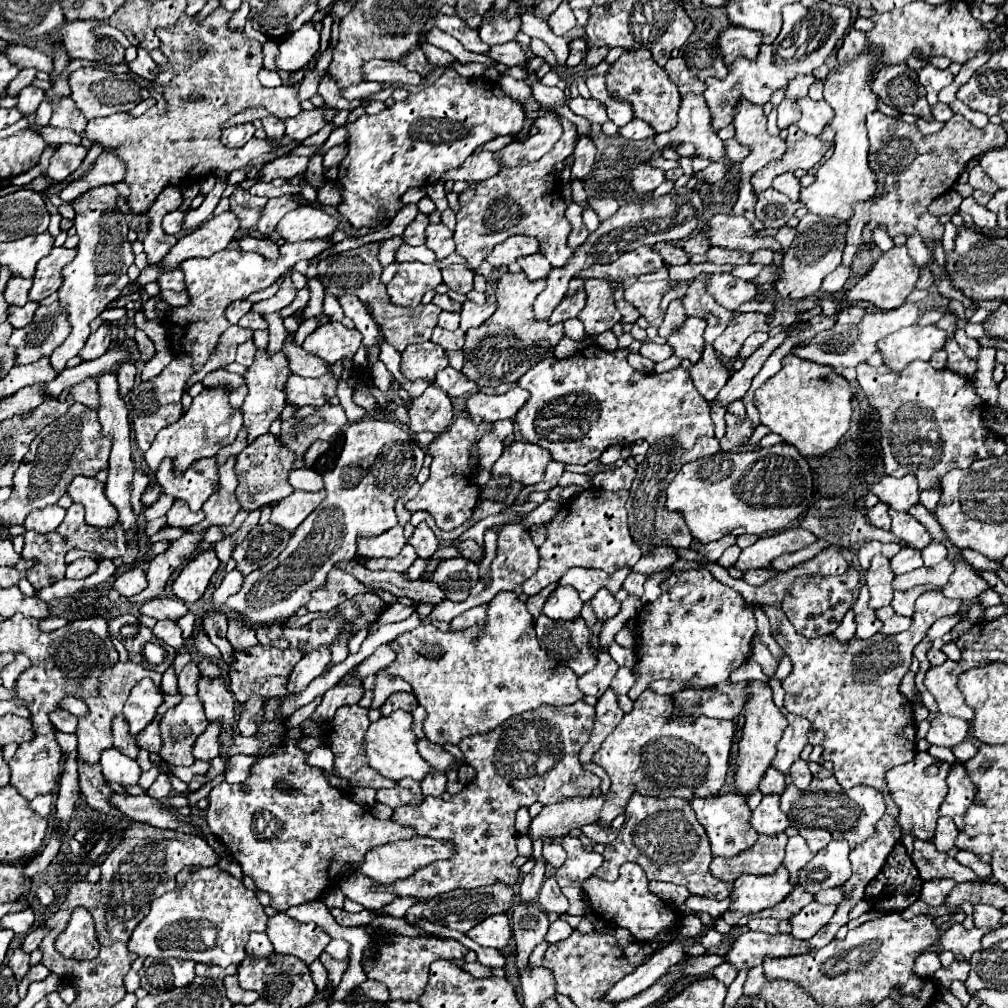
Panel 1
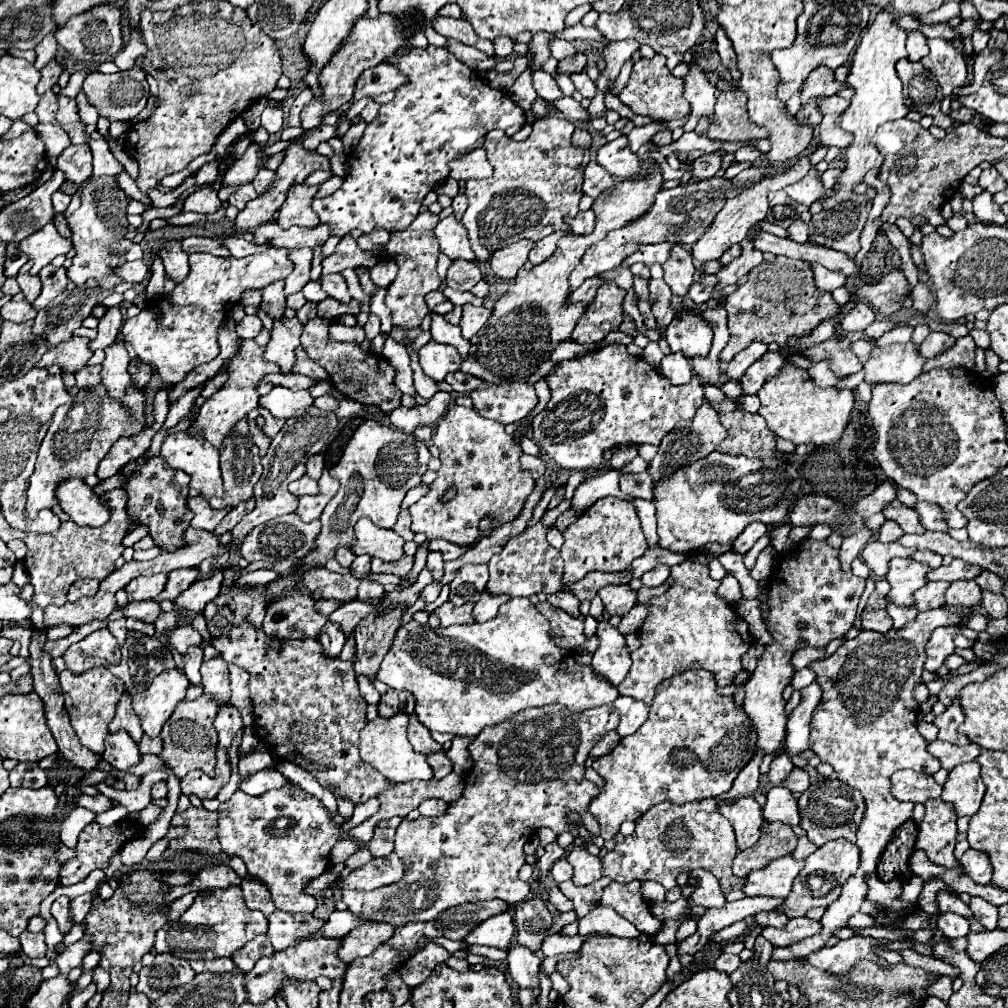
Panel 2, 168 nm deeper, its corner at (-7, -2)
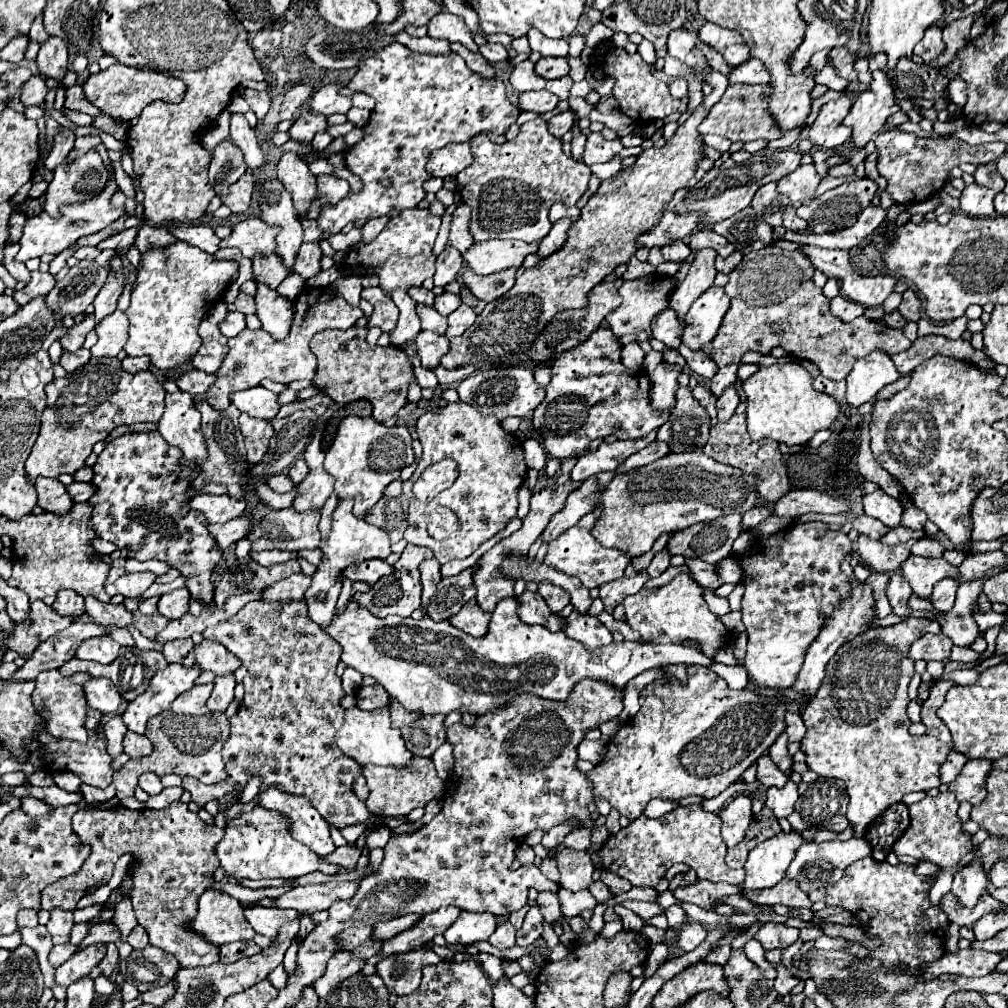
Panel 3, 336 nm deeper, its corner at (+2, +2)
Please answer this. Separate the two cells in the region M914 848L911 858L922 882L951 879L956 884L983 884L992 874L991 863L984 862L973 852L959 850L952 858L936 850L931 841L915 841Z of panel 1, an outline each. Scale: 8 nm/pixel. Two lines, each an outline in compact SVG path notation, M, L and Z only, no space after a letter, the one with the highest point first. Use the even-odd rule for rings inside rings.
M915 841L914 848L911 858L922 882L951 879L956 884L983 884L986 881L946 852L936 850L931 841Z
M959 850L956 855L954 858L959 864L969 868L977 876L989 880L990 874L992 874L991 863L984 862L978 854L973 854L967 850Z

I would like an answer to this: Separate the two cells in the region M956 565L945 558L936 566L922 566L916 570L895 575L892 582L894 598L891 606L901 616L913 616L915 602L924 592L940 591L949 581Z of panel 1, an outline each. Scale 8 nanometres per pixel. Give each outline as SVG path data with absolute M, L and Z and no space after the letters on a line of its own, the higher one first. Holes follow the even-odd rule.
M945 558L936 564L936 566L922 566L916 570L895 575L892 582L894 591L906 591L920 585L936 585L943 588L949 581L951 574L956 569L956 565L949 558Z
M920 585L906 591L894 591L894 598L891 601L891 606L897 614L901 616L913 616L915 602L917 598L924 592L940 591L936 585Z

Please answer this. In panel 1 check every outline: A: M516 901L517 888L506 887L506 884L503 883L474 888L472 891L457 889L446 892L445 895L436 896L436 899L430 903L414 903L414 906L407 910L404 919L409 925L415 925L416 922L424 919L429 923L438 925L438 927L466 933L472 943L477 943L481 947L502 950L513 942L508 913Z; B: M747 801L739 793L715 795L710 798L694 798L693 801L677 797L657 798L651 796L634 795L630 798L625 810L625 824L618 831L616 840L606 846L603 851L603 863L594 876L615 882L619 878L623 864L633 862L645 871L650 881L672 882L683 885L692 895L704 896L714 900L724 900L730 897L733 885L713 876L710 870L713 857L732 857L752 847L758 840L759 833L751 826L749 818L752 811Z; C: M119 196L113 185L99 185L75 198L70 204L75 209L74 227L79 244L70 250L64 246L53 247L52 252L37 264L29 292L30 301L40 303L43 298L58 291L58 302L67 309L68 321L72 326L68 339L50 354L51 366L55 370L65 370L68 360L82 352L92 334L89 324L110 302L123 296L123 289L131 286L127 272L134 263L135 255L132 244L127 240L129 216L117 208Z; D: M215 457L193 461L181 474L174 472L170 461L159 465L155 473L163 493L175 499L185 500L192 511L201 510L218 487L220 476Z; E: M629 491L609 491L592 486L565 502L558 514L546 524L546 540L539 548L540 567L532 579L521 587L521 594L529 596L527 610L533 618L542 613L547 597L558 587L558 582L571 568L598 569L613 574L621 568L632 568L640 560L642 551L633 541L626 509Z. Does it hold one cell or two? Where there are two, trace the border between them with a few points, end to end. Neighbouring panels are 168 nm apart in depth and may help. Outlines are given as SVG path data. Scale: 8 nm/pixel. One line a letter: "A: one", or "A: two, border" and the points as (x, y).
A: two, border (507, 913), (489, 915), (465, 932)
B: two, border (690, 801), (689, 803), (696, 819), (705, 830), (710, 850), (714, 856)
C: two, border (76, 248), (73, 258), (60, 271), (61, 284), (58, 291)
D: one
E: two, border (557, 583), (552, 582), (545, 585), (530, 597)

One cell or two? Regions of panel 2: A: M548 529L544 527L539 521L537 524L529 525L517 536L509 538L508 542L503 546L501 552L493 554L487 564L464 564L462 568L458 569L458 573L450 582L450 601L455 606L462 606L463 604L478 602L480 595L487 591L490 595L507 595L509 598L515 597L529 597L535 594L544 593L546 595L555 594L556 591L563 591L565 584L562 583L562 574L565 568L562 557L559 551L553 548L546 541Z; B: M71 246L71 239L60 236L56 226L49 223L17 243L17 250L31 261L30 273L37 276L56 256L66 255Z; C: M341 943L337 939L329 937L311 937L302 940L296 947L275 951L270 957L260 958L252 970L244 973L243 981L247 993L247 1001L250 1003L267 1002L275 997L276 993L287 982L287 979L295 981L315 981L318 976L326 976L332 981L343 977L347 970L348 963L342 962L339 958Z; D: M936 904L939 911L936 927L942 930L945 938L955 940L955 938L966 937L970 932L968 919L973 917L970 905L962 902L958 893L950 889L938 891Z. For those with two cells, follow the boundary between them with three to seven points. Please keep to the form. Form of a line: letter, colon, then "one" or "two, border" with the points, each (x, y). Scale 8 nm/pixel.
A: two, border (487, 564), (488, 580), (484, 587), (485, 590)
B: one
C: one
D: two, border (939, 912), (952, 911), (959, 913), (967, 919)

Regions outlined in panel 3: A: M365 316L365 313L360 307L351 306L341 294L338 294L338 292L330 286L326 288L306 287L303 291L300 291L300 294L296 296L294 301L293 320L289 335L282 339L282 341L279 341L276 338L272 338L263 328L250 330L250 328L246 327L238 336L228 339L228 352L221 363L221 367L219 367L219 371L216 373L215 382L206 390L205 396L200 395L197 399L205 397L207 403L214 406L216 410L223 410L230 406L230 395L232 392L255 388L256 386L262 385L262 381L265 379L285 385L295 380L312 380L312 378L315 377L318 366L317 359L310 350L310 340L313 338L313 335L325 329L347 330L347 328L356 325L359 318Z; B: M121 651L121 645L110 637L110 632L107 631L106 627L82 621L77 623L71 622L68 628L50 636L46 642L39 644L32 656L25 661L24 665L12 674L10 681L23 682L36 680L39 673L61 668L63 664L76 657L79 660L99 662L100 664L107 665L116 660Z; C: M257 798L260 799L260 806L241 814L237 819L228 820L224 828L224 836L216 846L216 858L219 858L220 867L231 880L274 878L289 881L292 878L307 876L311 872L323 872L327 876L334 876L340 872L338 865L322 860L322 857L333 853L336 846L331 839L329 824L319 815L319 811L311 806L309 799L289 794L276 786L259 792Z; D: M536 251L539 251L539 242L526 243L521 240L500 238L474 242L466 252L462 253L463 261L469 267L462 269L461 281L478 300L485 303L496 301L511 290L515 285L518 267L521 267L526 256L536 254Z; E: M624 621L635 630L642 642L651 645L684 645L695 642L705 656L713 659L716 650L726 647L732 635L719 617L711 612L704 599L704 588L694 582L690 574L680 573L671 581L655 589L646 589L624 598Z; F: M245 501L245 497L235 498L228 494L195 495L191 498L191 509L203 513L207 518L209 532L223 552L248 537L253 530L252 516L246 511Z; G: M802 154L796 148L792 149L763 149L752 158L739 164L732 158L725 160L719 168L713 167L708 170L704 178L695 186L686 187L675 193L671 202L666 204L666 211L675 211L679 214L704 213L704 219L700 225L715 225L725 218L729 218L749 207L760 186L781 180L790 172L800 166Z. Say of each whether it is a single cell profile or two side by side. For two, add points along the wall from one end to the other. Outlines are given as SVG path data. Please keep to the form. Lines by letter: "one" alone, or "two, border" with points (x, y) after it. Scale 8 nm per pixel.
A: one
B: two, border (109, 635), (89, 637), (75, 650), (76, 656)
C: two, border (259, 806), (279, 812), (289, 822), (289, 833), (321, 857)
D: two, border (467, 267), (481, 275), (487, 275), (506, 267), (517, 267)
E: one
F: two, border (247, 513), (222, 523), (211, 523), (209, 525)
G: one

